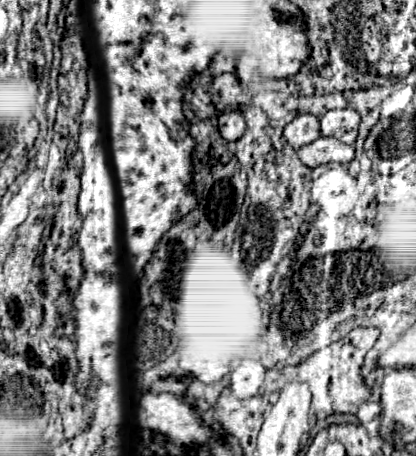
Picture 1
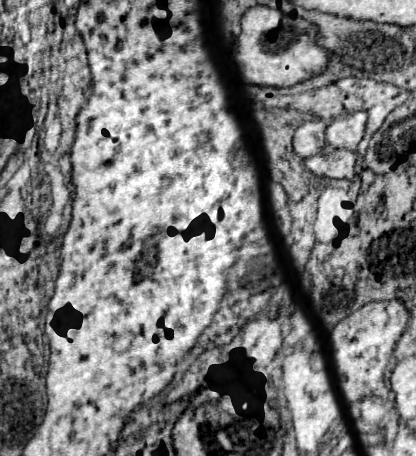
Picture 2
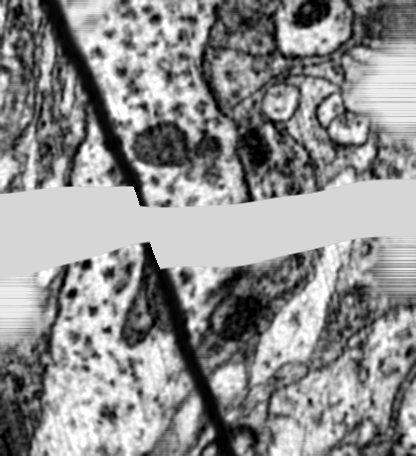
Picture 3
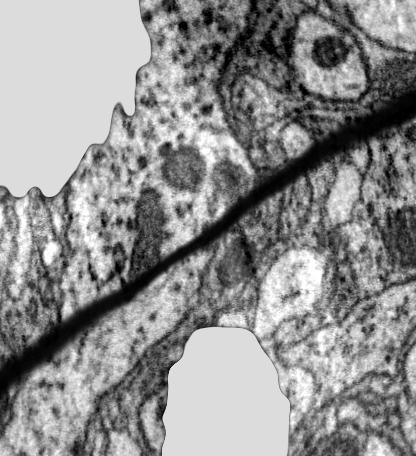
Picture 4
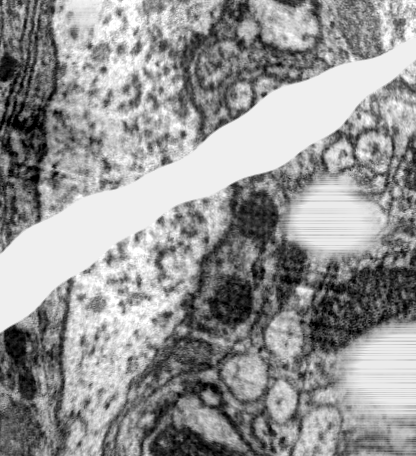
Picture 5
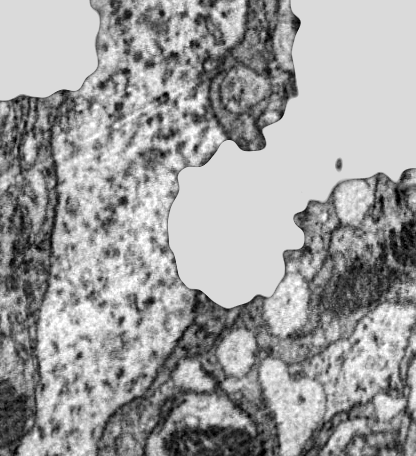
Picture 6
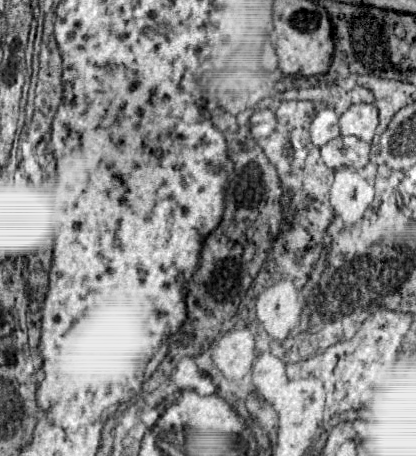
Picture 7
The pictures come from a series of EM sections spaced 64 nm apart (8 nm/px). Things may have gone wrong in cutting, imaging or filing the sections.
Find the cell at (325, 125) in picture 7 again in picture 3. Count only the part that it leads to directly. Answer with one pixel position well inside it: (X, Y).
(331, 107)

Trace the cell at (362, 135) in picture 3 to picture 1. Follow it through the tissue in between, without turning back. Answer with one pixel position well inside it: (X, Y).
(324, 151)

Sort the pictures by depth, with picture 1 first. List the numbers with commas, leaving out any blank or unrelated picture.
1, 5, 7, 6, 2, 4, 3

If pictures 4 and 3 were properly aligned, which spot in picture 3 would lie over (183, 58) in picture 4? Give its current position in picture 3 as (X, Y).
(161, 37)

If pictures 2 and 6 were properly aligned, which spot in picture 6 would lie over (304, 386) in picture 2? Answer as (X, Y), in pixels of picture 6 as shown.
(285, 394)

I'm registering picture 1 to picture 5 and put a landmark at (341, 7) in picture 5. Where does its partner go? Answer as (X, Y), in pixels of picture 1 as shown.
(332, 22)

